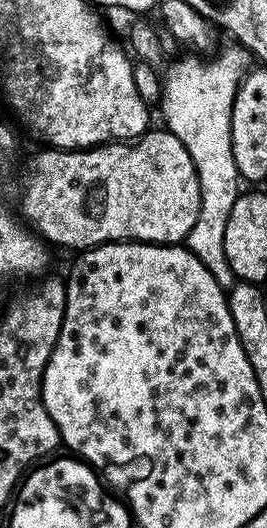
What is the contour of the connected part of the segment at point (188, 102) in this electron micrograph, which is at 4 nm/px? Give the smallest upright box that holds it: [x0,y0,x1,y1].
[159,46,251,290]

